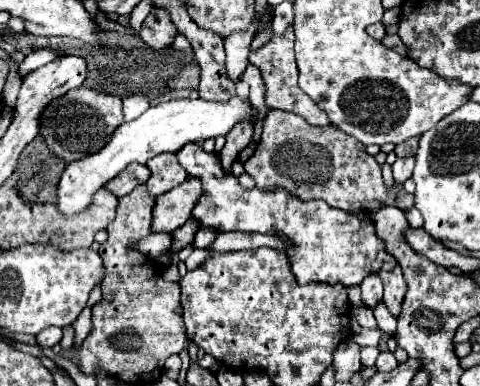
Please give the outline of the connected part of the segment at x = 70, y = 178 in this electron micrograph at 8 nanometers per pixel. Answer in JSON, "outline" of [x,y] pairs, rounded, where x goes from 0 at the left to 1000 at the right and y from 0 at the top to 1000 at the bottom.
{"outline":[[[494,244],[469,264],[423,259],[423,254],[410,254],[410,259],[373,254],[373,259],[352,259],[352,264],[315,275],[285,311],[256,316],[231,352],[227,373],[206,399],[190,399],[173,415],[140,425],[140,435],[127,456],[123,487],[119,487],[119,534],[140,560],[160,554],[190,528],[190,508],[206,487],[215,487],[231,461],[240,461],[269,425],[277,425],[277,420],[302,425],[310,409],[319,409],[327,399],[340,399],[340,394],[365,399],[385,373],[398,373],[398,368],[419,373],[431,358],[473,352],[490,321],[510,316],[510,311],[531,321],[535,306],[540,306],[540,290],[519,264],[519,254],[494,249]]]}

